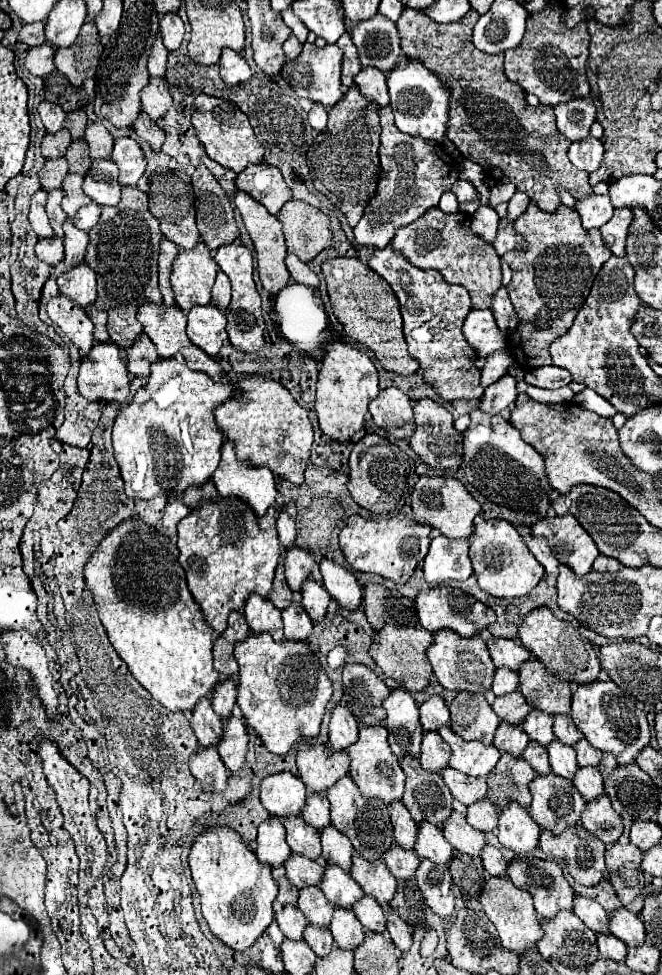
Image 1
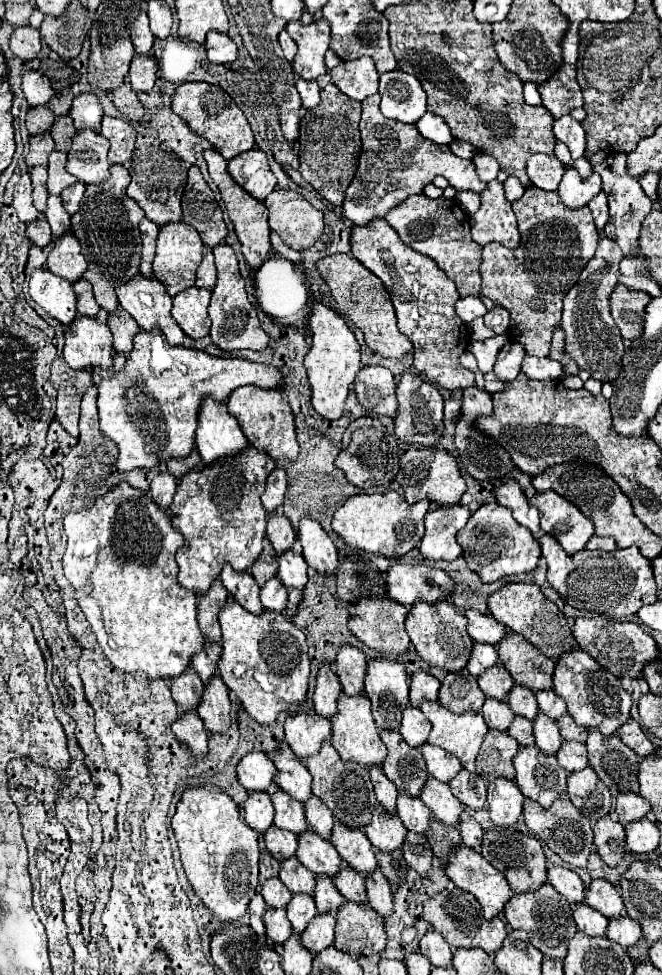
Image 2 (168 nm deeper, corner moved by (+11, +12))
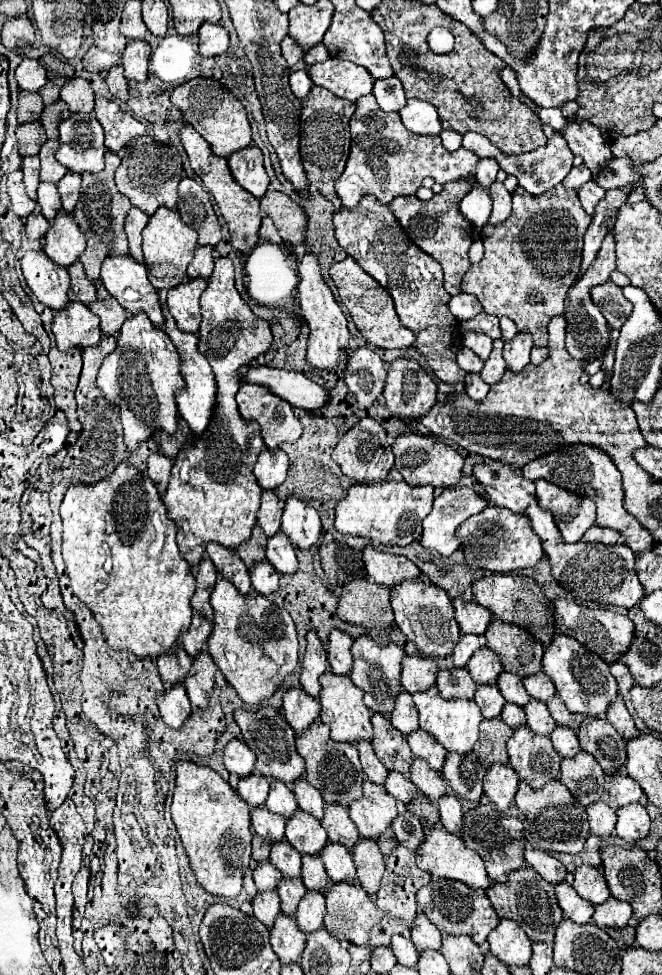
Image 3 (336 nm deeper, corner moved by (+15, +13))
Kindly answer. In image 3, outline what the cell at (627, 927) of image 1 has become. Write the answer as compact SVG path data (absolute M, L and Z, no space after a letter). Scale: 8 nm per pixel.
M580 866L574 872L574 890L594 906L604 904L604 900L610 898L610 890L604 880L604 874L592 866Z

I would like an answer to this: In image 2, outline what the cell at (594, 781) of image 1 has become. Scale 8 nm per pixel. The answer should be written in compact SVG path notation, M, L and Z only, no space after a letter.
M564 741L560 751L556 753L560 765L566 771L582 771L588 765L586 759L586 745L584 743L576 743L576 741Z

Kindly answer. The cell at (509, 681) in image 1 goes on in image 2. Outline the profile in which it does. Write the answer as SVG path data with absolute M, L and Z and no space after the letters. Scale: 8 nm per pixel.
M474 643L470 659L466 663L466 671L474 677L478 677L484 669L492 667L498 663L498 653L492 645L484 645L484 643Z

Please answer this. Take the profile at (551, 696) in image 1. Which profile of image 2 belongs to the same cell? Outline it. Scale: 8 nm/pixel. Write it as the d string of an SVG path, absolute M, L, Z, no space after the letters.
M508 631L500 639L496 651L500 663L510 671L514 683L532 689L534 693L540 689L552 689L552 675L556 663L522 635Z

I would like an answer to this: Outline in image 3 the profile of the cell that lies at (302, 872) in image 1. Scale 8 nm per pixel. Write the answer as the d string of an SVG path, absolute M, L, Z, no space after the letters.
M254 808L250 812L252 816L252 830L262 836L264 840L268 840L270 844L282 842L284 840L284 828L286 828L286 820L278 814L268 812L266 808Z

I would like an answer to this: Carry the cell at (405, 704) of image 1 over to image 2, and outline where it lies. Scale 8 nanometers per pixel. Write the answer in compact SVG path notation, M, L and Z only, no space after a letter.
M370 659L364 691L372 701L372 717L380 729L400 727L404 705L408 705L408 673L404 663Z

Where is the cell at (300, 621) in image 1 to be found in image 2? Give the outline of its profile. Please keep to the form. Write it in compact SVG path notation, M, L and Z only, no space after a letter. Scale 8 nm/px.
M272 577L264 583L264 587L260 589L260 601L264 605L264 609L274 609L274 611L284 611L286 609L286 587L278 581L278 577Z

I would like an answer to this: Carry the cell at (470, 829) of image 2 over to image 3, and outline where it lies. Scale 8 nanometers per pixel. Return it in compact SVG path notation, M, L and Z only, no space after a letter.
M444 796L438 800L438 810L440 810L440 822L442 826L452 832L452 834L462 834L464 830L464 812L460 802L454 796Z

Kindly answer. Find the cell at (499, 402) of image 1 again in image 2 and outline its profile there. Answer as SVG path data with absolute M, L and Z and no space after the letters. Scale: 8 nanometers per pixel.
M518 341L506 343L500 349L498 359L496 359L496 365L494 365L494 373L498 375L498 379L502 379L504 383L516 379L516 375L520 373L520 365L522 365L524 355L526 355L524 345L520 345Z

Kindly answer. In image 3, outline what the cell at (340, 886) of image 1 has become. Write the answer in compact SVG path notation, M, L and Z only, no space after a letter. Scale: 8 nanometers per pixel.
M296 810L296 814L286 822L286 840L302 856L318 856L328 844L328 832L316 818L308 816L302 810Z

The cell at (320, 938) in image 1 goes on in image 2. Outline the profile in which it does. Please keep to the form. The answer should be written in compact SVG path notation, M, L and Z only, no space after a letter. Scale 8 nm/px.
M294 893L290 903L286 905L286 913L288 913L288 921L292 923L292 929L296 933L302 933L308 925L308 921L318 913L314 907L314 899L310 895L304 893Z

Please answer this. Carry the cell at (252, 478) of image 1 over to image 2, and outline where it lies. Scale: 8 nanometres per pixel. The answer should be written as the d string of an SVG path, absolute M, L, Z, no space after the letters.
M204 397L198 413L196 447L206 465L220 457L234 455L238 449L244 449L244 445L248 445L236 417L228 411L226 403Z

